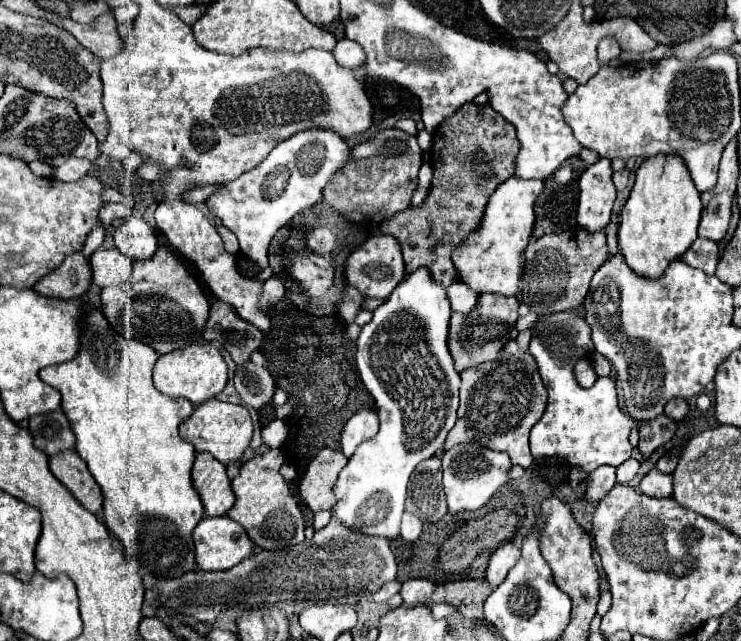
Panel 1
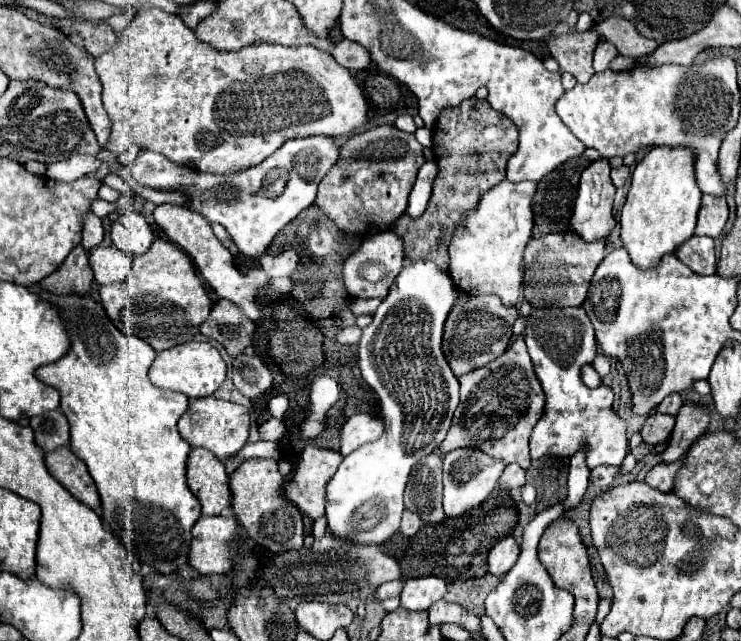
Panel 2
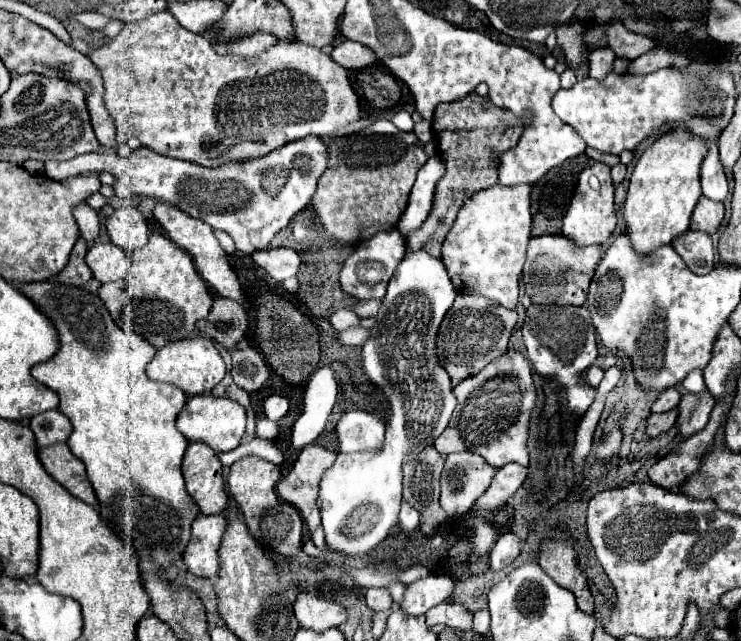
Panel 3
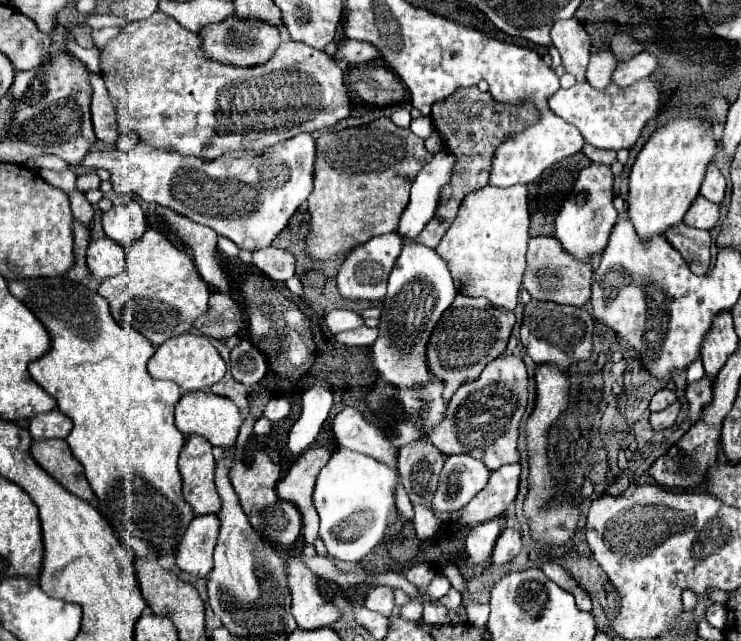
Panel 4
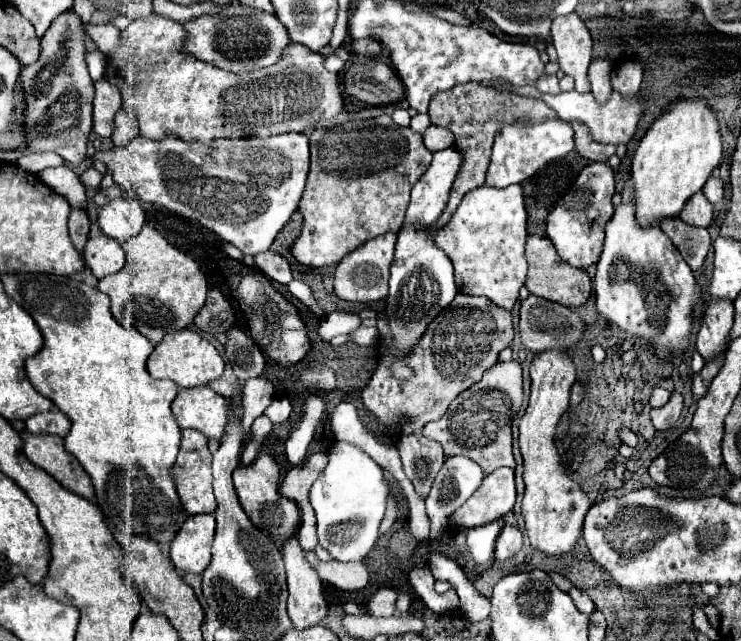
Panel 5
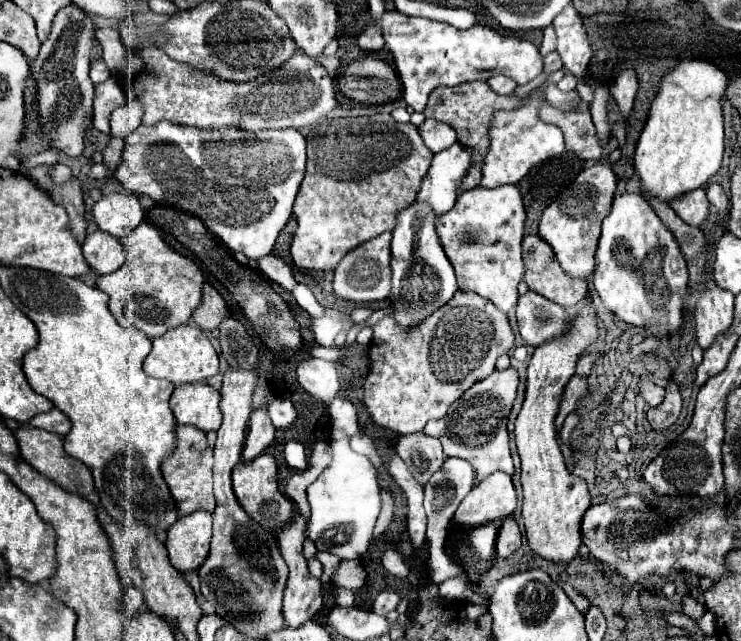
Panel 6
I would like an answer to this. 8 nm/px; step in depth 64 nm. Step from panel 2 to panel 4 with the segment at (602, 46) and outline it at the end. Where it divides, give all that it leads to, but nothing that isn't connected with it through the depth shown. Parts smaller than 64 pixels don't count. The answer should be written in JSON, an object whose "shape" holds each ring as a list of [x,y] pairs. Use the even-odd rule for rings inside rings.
{"shape":[[[598,52],[590,56],[590,64],[588,64],[588,72],[586,78],[588,82],[596,88],[596,90],[604,90],[610,84],[610,76],[616,68],[618,60],[614,58],[612,52]]]}

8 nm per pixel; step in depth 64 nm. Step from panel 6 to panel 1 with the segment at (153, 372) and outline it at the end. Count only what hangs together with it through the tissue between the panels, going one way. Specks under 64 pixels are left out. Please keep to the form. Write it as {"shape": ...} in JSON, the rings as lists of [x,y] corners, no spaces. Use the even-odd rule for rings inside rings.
{"shape":[[[190,344],[182,350],[168,352],[166,356],[160,356],[154,366],[154,386],[172,398],[188,398],[192,404],[200,404],[204,400],[214,398],[218,392],[224,390],[228,380],[228,368],[220,352],[212,344]]]}

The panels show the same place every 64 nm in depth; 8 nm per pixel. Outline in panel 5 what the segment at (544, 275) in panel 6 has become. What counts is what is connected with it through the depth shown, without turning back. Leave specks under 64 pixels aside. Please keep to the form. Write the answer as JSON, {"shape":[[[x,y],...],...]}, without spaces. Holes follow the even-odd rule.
{"shape":[[[528,236],[526,238],[526,260],[528,260],[528,278],[526,278],[526,288],[530,290],[530,294],[558,302],[562,306],[580,306],[590,298],[592,286],[590,286],[590,278],[586,270],[578,270],[578,268],[570,268],[568,264],[564,264],[558,254],[554,244],[550,244],[548,238],[544,236]]]}

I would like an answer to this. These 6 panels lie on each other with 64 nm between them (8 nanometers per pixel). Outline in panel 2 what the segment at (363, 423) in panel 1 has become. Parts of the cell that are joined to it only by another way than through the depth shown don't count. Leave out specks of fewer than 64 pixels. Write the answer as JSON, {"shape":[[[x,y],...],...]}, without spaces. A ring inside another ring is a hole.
{"shape":[[[356,414],[350,416],[340,430],[340,440],[342,440],[342,456],[354,452],[356,448],[360,448],[362,444],[374,442],[378,440],[378,436],[382,436],[382,418],[376,414]]]}

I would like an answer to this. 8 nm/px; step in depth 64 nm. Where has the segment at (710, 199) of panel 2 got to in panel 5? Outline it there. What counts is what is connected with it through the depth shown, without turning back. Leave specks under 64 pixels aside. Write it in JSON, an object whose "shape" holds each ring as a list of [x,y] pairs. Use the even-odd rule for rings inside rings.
{"shape":[[[696,192],[688,202],[686,208],[682,208],[680,218],[690,226],[702,226],[706,228],[712,222],[712,204],[702,196],[702,192]]]}

